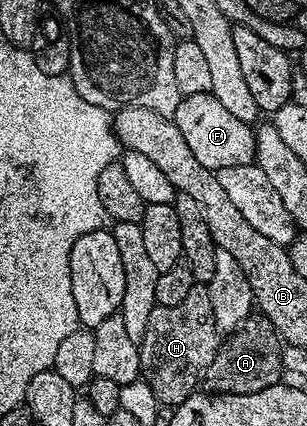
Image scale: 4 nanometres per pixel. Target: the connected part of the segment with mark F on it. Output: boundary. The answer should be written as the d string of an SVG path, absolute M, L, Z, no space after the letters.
M184 94L177 104L174 122L193 152L193 160L205 168L218 171L221 168L249 166L255 161L255 130L252 123L237 120L210 94Z

